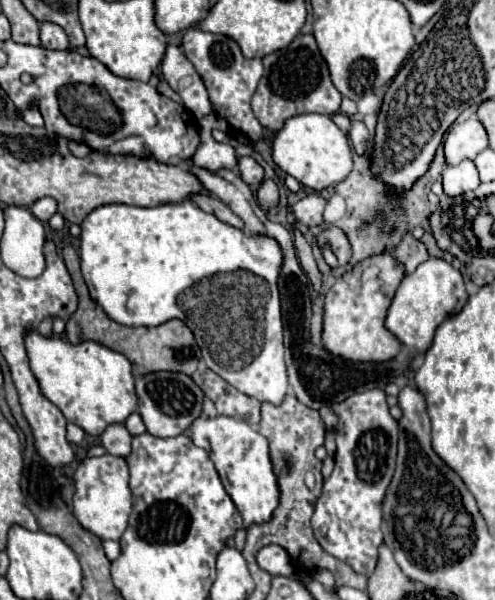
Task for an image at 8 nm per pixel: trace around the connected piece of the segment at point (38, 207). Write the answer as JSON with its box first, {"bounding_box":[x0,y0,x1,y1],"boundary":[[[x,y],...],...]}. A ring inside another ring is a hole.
{"bounding_box":[31,198,57,222],"boundary":[[[39,198],[33,202],[31,206],[31,212],[41,220],[41,222],[47,222],[55,212],[57,212],[57,202],[53,198]]]}

